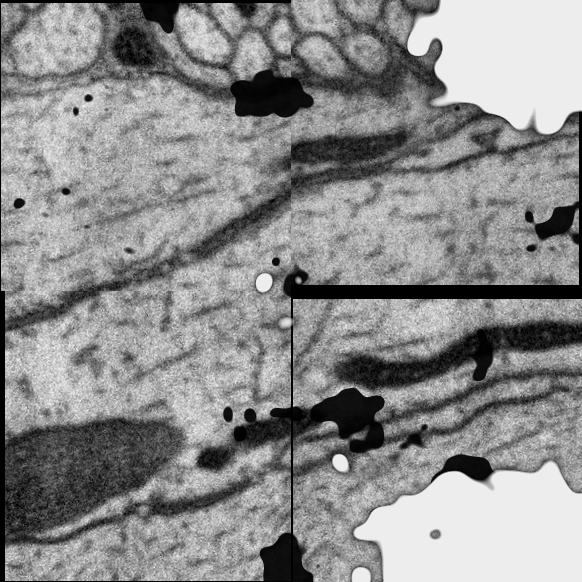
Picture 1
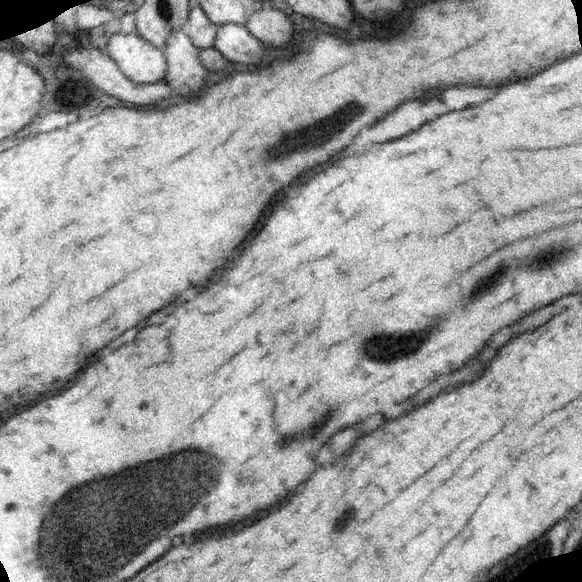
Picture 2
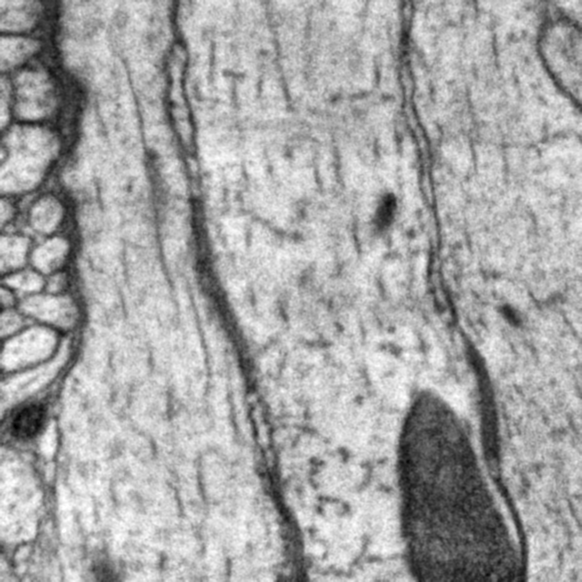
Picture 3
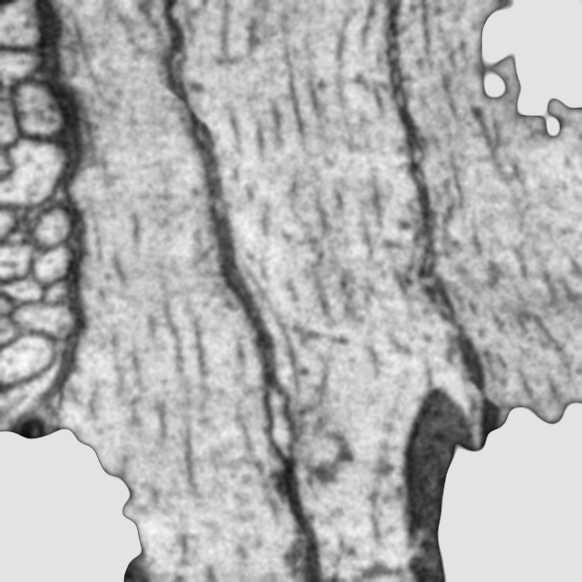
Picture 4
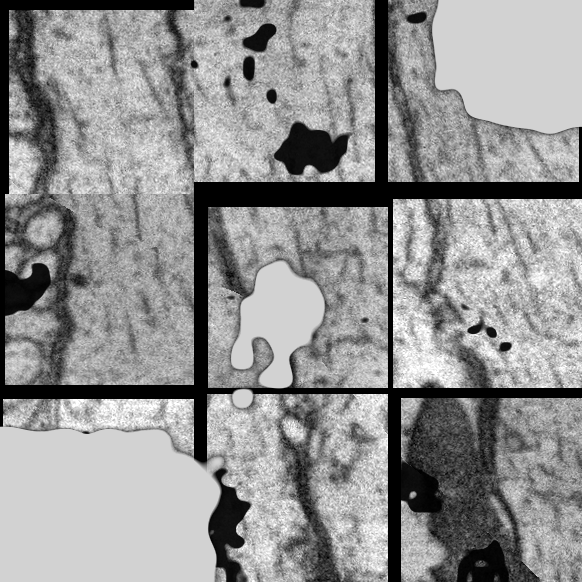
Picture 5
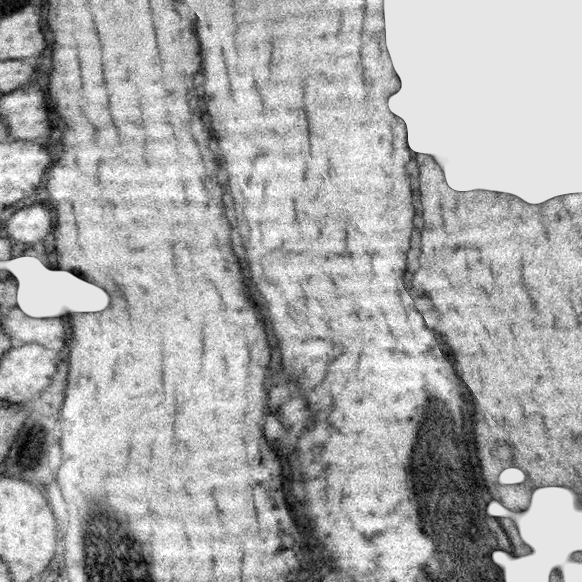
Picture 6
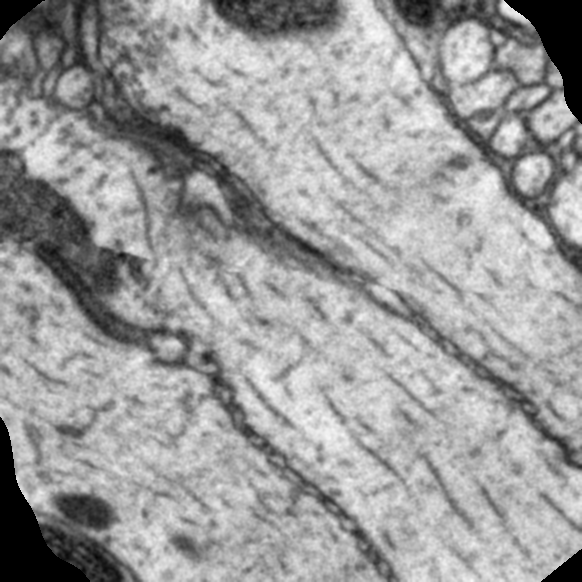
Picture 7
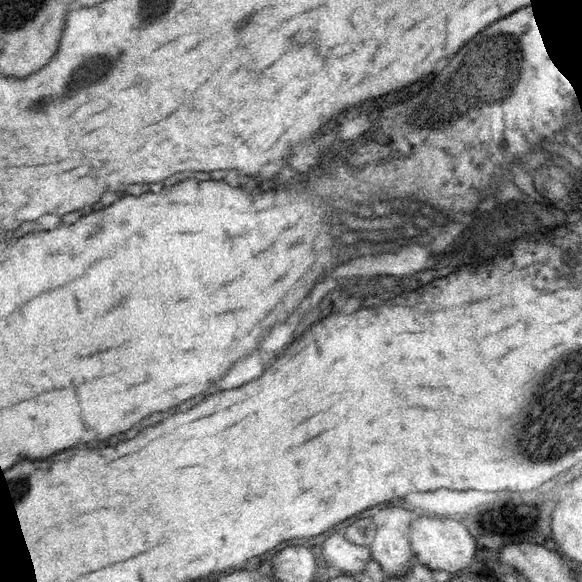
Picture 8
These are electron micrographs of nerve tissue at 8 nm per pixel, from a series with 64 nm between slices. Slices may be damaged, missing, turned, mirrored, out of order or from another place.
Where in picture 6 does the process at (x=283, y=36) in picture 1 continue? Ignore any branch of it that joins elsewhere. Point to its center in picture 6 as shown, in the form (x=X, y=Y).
(x=6, y=296)

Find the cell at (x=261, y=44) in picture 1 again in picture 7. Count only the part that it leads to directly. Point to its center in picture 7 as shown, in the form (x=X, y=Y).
(x=489, y=92)

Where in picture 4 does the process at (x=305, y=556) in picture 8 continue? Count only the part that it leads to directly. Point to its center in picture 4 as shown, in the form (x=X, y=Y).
(x=53, y=228)

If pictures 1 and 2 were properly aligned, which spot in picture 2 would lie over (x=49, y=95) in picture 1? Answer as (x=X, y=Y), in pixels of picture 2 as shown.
(x=0, y=160)

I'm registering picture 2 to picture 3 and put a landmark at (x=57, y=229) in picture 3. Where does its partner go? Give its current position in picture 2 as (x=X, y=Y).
(x=257, y=37)

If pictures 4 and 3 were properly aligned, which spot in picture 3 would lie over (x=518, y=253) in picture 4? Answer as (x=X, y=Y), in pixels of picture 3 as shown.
(x=515, y=252)

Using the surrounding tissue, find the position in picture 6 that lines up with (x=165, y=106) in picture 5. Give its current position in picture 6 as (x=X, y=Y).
(x=183, y=114)

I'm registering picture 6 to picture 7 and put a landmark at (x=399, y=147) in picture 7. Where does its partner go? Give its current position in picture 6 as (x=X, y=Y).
(x=120, y=329)

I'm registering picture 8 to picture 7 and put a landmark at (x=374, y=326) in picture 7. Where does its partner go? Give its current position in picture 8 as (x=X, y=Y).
(x=227, y=351)

